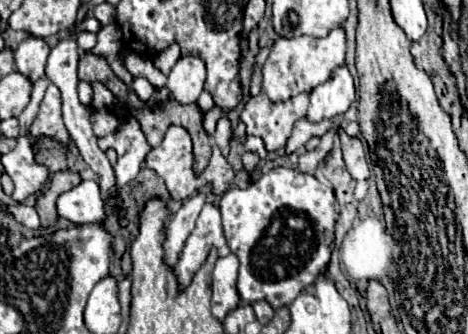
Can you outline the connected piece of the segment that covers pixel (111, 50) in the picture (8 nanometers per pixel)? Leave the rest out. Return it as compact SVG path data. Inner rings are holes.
M115 22L103 26L103 30L97 36L99 36L99 42L97 42L95 50L91 50L91 52L103 54L105 58L115 56L119 52L119 48L121 48L121 34L119 34L119 28L117 28Z

